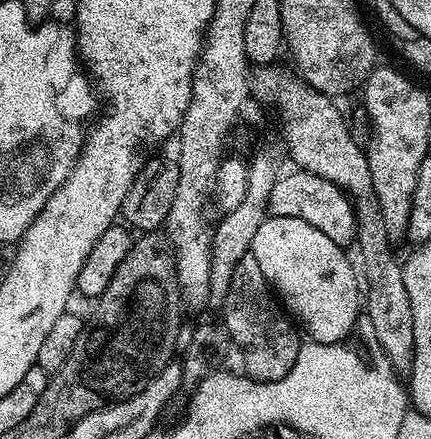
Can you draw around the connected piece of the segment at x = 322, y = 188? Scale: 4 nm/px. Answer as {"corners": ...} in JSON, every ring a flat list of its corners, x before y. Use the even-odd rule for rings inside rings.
{"corners":[[298,169,292,175,280,174,268,197,268,212,277,217,297,217,301,221,309,221,313,229,321,229,329,241,341,248,348,246,355,238,355,206,351,198,333,181,325,181,325,177,317,177,317,173,309,173]]}

